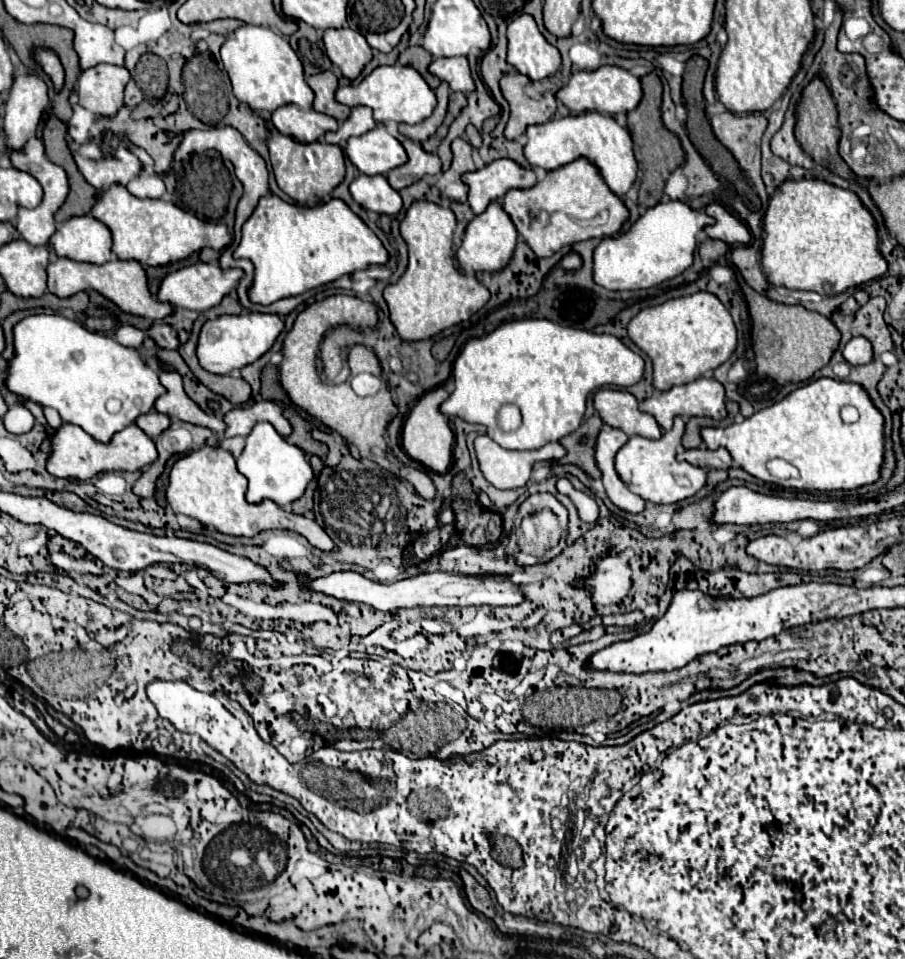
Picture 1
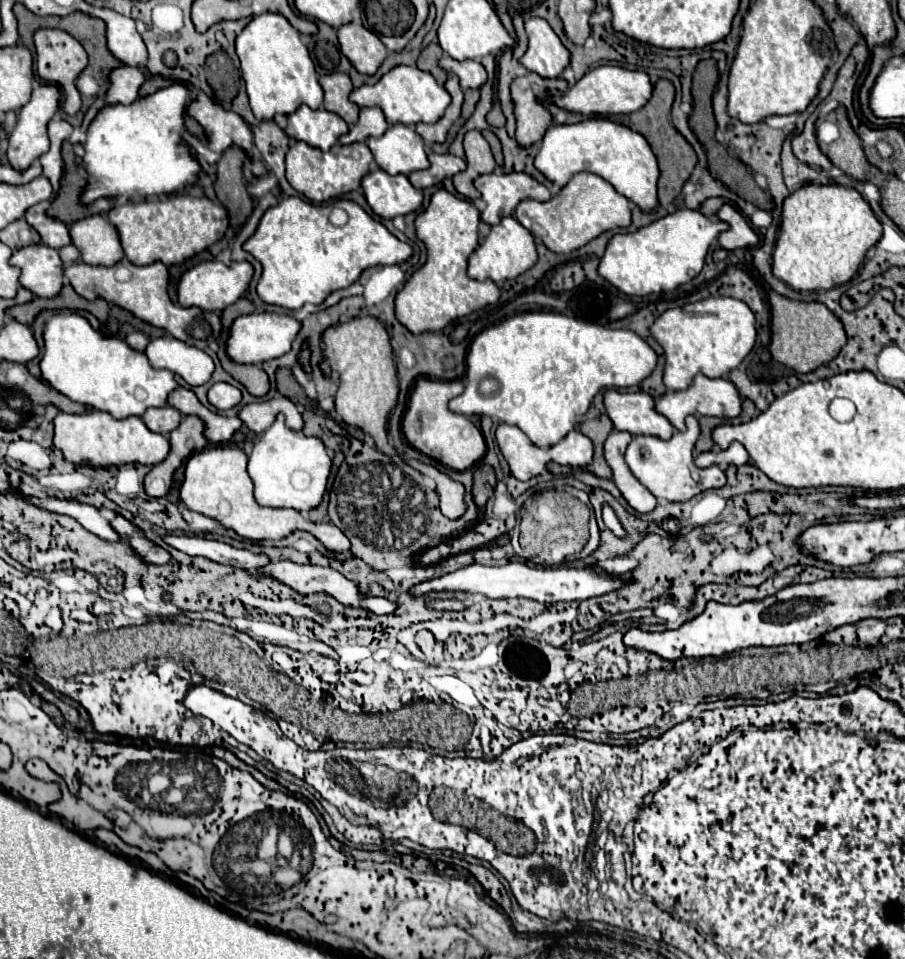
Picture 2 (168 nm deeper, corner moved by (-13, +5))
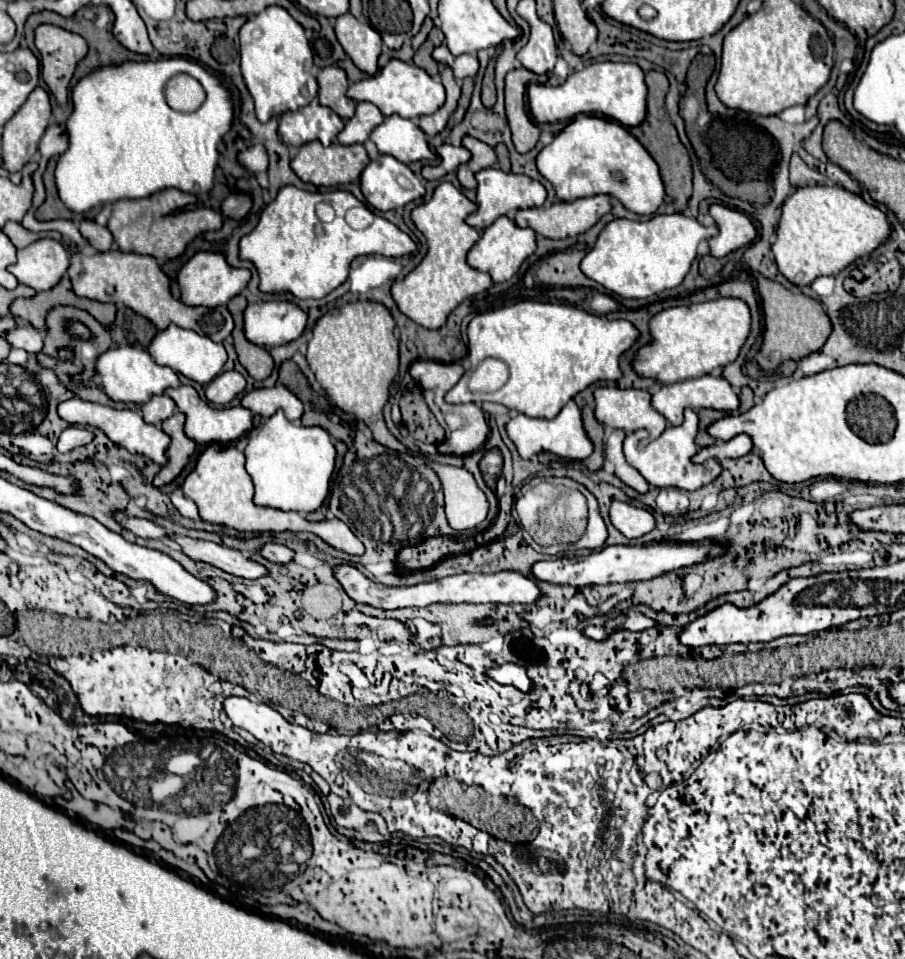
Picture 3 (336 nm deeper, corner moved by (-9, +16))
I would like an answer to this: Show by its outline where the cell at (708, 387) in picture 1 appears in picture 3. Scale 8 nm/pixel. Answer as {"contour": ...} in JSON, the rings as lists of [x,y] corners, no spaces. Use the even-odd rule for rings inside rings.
{"contour":[[[704,374],[698,378],[688,378],[682,382],[674,382],[674,384],[662,384],[660,390],[656,394],[652,394],[652,406],[674,426],[678,426],[682,422],[682,412],[684,408],[692,408],[692,410],[700,410],[700,408],[714,408],[714,410],[724,410],[724,412],[734,412],[740,406],[740,400],[736,396],[736,392],[732,390],[730,382],[722,376],[712,376],[712,374]]]}

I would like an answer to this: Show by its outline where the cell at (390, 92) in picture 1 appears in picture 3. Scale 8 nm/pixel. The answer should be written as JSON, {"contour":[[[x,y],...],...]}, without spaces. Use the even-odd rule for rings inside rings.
{"contour":[[[390,60],[376,76],[370,76],[370,78],[364,78],[360,82],[350,84],[346,94],[348,94],[348,98],[352,98],[356,102],[376,104],[384,116],[398,114],[398,116],[408,118],[408,120],[418,120],[420,116],[434,114],[444,104],[444,98],[446,98],[444,86],[440,82],[432,80],[416,64],[402,62],[402,60]]]}

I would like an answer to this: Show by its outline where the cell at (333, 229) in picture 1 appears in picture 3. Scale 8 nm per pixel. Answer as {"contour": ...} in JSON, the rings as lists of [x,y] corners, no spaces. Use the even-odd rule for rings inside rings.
{"contour":[[[296,186],[280,188],[278,196],[264,206],[256,228],[240,240],[240,258],[254,262],[260,274],[260,290],[266,294],[292,294],[294,298],[324,298],[346,282],[350,262],[356,256],[404,256],[416,250],[412,238],[380,214],[374,214],[374,222],[368,228],[352,230],[346,224],[344,214],[354,206],[360,206],[360,200],[346,190],[322,194],[306,192]],[[318,202],[328,202],[336,210],[332,224],[318,220],[314,212]]]}

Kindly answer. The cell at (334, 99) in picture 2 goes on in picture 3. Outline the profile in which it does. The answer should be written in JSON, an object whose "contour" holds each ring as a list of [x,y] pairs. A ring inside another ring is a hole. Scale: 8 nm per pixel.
{"contour":[[[326,66],[316,76],[320,92],[318,100],[322,106],[332,108],[340,118],[352,118],[356,110],[356,102],[346,96],[348,78],[346,72],[338,66]]]}

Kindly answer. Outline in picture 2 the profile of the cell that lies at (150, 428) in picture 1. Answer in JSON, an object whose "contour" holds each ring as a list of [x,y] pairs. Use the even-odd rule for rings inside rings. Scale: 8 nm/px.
{"contour":[[[164,405],[164,407],[150,407],[144,415],[142,415],[142,421],[146,423],[146,427],[154,433],[160,433],[160,435],[168,435],[170,431],[174,431],[178,425],[180,425],[180,413],[170,407],[170,405]]]}

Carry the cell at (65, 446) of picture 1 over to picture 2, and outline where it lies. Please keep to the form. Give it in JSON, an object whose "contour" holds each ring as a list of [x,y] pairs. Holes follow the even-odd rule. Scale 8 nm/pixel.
{"contour":[[[60,411],[54,419],[54,427],[54,445],[64,453],[66,461],[70,463],[84,463],[90,467],[108,467],[122,463],[156,465],[164,461],[170,453],[168,439],[160,433],[152,433],[140,417],[114,419],[110,413],[104,411],[90,411],[84,415],[70,415]]]}

